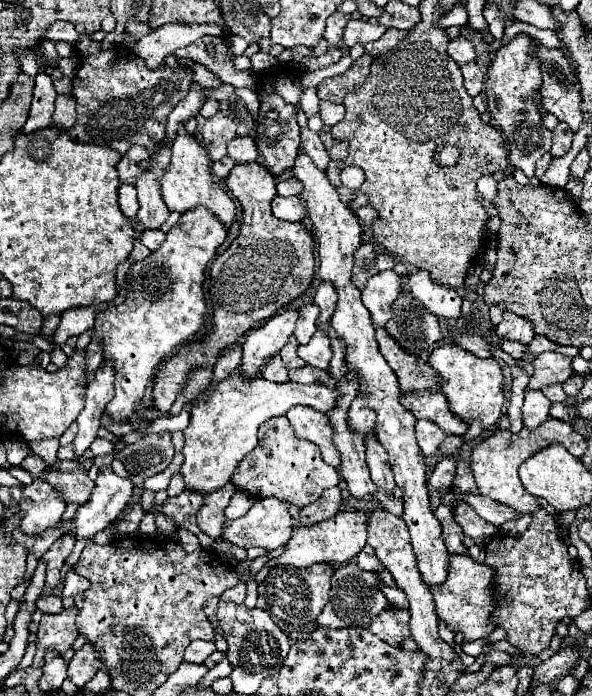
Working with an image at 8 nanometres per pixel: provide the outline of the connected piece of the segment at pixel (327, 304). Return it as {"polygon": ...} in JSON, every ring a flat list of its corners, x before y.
{"polygon":[[320,282,318,290,316,290,316,296,314,296,314,302,320,306,320,318,318,318,318,326,322,328,330,316,334,314,334,308,336,308,336,288,332,286,332,282]]}

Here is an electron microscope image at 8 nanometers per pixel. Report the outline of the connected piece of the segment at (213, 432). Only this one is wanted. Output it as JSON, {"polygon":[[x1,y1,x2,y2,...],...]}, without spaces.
{"polygon":[[232,370,228,378,224,378,222,382,216,384,214,392,202,400,202,402,196,402,190,410,190,424,188,428,184,430,184,436,186,436,186,444,184,444,184,464,182,464,182,476,186,480,186,488,190,490,196,490,200,494,208,494,208,492,214,492,218,490,220,486,228,484,230,482,230,476,234,472,234,468,238,466,238,462,256,448,256,442,258,442,258,426,262,422,266,422,268,418,274,418,274,416,284,416,290,408,294,406,310,406,314,410,320,410,320,412,328,412,334,404,336,404,336,390,334,388,328,388,328,386,316,386,316,384,296,384,296,382,268,382,264,378,244,378,240,374,240,370]]}

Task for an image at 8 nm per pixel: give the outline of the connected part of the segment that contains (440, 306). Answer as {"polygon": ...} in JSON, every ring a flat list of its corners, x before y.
{"polygon":[[418,270,418,272,408,274,408,276,406,276,406,286,408,286,408,290,412,292,412,296,414,296,416,300,420,300,432,314,444,316,444,318,460,318,460,314,462,314,462,298,460,298,460,294,458,294,456,290,452,290,452,288,436,286,436,284,428,278,428,272]]}

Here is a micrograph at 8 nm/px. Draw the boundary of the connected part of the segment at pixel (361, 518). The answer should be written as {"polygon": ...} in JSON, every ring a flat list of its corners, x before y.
{"polygon":[[340,512,334,518,328,518,324,522,314,524,312,528,296,528,296,534,292,534,288,542,288,550,276,560,276,564,290,564,296,568,306,568,318,562,328,564,344,564,352,560,364,546,368,538,368,518,362,512]]}

